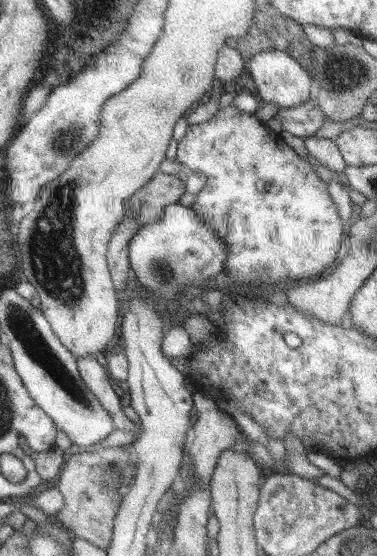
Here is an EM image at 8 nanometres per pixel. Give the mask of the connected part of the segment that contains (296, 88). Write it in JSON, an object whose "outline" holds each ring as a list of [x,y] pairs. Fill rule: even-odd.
{"outline":[[[271,46],[265,52],[259,52],[255,56],[251,56],[245,64],[247,72],[251,74],[253,86],[257,90],[259,100],[263,100],[263,104],[275,104],[277,108],[295,108],[301,106],[303,102],[307,102],[313,96],[313,80],[309,78],[309,74],[301,68],[299,58],[289,56],[281,46]]]}

